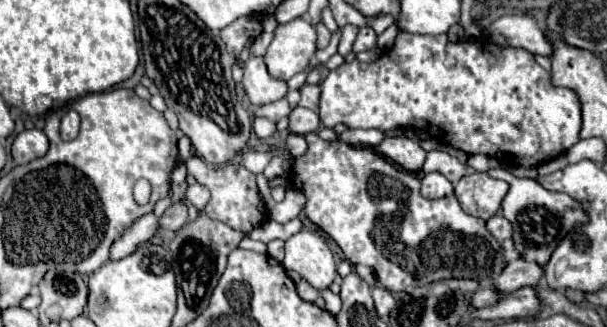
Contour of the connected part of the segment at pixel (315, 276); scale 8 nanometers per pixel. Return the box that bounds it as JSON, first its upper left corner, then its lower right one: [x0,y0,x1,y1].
[283,229,335,289]

